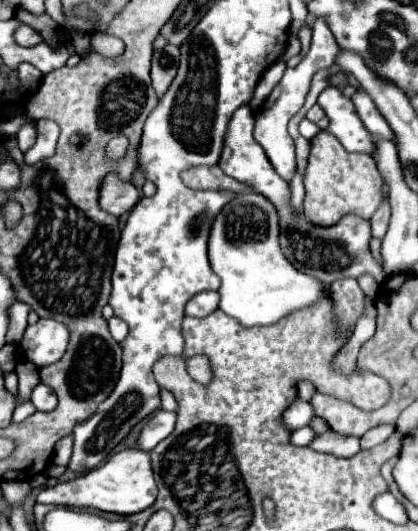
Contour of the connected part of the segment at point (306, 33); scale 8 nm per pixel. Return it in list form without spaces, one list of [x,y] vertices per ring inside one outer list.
[[[306,21],[306,25],[302,25],[302,29],[300,29],[300,33],[298,33],[298,39],[300,39],[301,43],[300,53],[303,57],[308,53],[311,45],[312,29],[310,29],[308,23],[310,23],[310,21]]]

